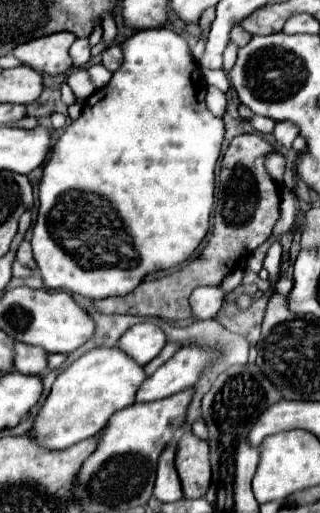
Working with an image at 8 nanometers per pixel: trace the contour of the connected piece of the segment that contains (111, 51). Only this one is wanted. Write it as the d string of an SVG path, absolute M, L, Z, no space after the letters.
M119 44L109 46L109 48L101 54L101 64L103 64L107 70L115 72L115 70L123 64L123 52L121 52L121 46L119 46Z

